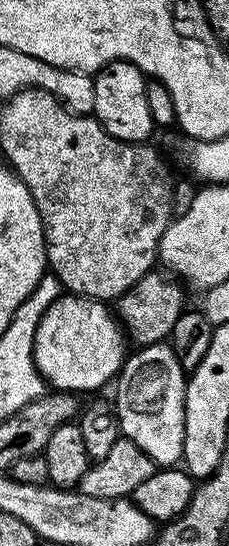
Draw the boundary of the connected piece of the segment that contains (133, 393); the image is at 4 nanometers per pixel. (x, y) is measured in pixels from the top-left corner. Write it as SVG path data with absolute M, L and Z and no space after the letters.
M158 344L134 349L126 357L120 373L115 378L117 384L117 422L124 437L129 438L158 467L173 468L182 461L185 443L185 384L187 372L179 364L172 345Z

